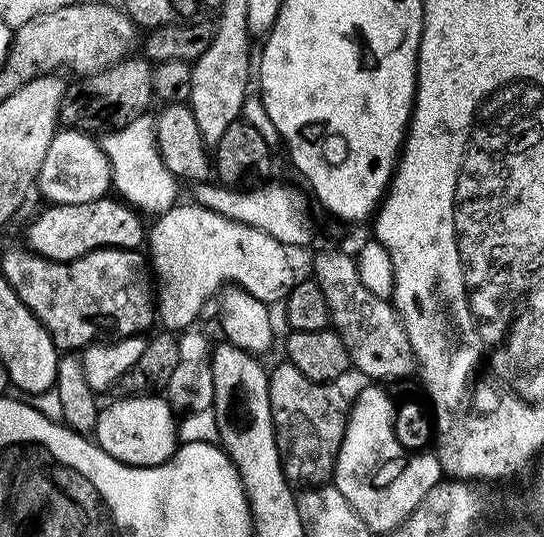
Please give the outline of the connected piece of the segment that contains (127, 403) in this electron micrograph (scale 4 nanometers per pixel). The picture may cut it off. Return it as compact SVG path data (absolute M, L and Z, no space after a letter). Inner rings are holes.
M159 395L120 396L118 400L100 412L93 434L95 444L100 445L110 457L126 465L164 465L177 448L176 410Z

